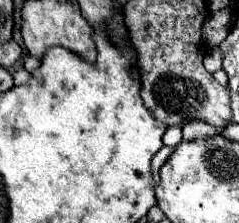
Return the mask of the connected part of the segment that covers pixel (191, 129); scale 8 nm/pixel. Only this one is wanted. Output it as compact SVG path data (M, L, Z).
M195 121L195 123L187 123L183 127L183 139L185 141L197 141L197 139L207 139L207 137L213 137L213 135L219 135L223 129L217 129L217 127L209 127L207 123L201 123L201 121Z

